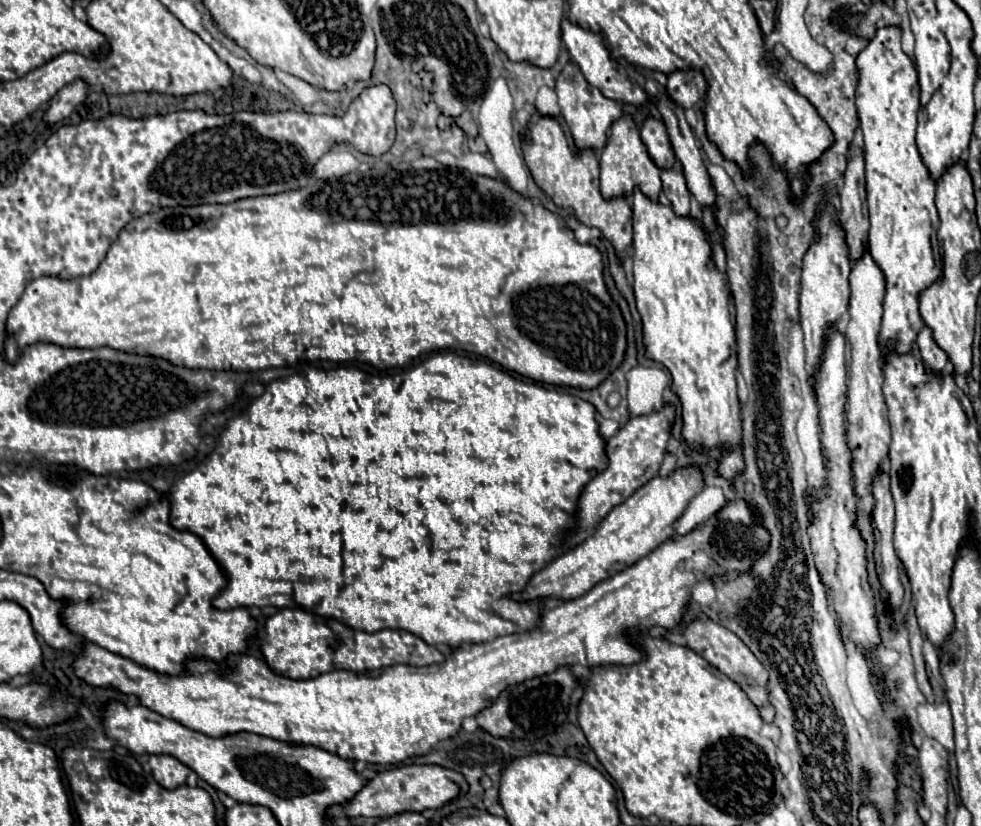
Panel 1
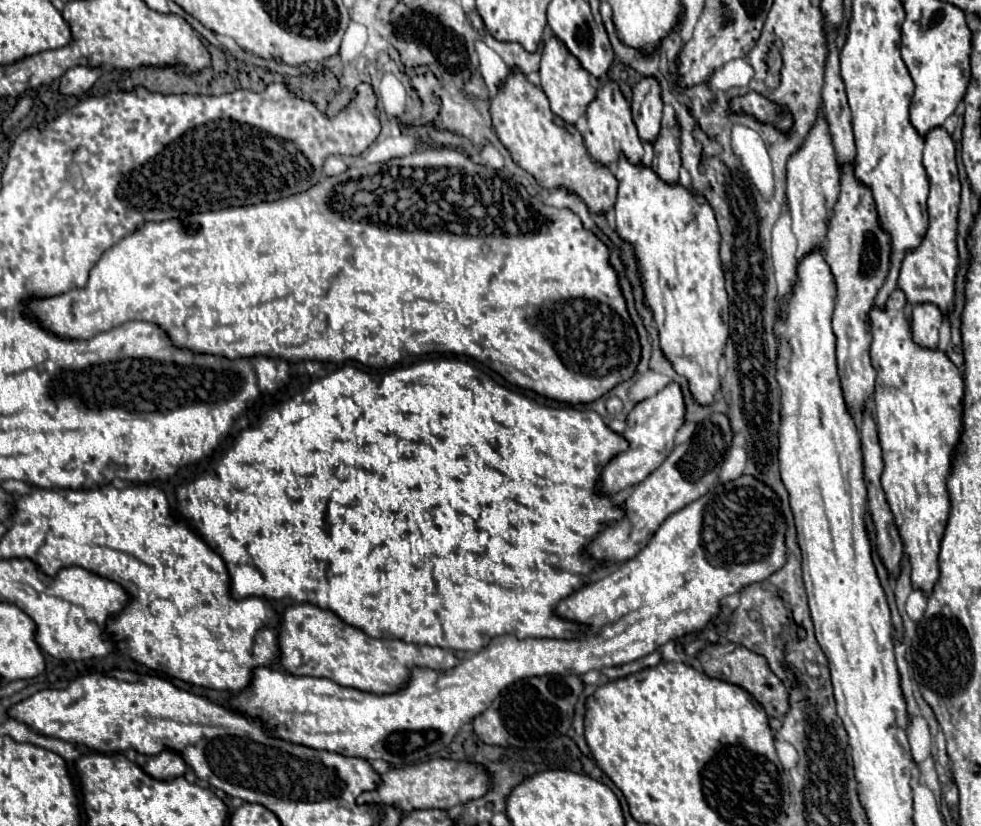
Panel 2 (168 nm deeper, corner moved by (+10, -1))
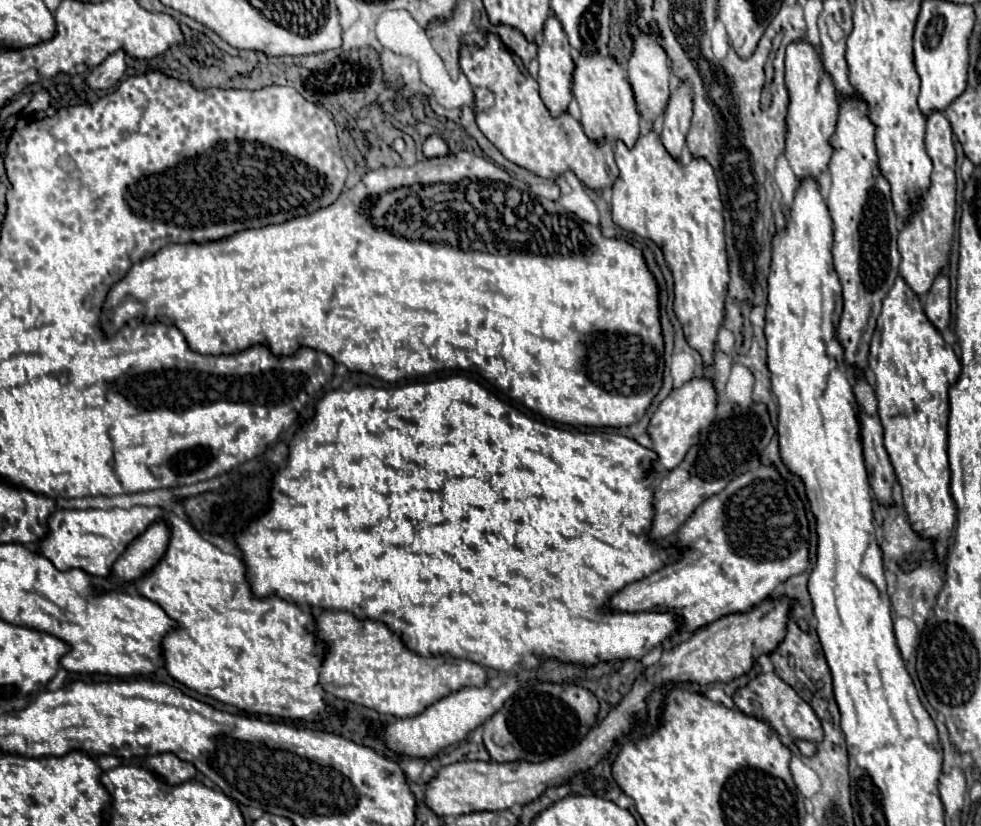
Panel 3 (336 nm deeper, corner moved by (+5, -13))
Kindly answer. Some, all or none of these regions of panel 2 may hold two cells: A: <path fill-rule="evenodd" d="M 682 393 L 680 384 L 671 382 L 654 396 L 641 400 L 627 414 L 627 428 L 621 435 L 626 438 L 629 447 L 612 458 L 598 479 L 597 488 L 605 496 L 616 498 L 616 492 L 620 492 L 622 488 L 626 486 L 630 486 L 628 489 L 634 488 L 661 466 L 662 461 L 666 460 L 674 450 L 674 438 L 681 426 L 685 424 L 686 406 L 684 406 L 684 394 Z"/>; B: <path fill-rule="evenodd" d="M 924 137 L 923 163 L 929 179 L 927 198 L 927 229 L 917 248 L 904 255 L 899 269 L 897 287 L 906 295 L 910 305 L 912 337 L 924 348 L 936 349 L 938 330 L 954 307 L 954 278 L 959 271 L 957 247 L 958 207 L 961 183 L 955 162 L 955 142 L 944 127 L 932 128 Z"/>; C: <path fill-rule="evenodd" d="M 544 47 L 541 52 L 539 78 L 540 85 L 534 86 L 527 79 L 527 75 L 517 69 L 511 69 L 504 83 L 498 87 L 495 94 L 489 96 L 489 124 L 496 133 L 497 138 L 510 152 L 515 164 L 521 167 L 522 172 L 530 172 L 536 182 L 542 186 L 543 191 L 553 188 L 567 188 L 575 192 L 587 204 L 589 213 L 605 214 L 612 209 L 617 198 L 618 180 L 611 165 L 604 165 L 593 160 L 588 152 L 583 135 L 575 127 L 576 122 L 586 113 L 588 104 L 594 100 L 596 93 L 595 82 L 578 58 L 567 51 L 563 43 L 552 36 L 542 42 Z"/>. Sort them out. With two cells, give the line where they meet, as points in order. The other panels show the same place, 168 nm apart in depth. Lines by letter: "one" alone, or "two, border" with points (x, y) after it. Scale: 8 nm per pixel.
A: one
B: two, border (910, 306), (913, 303), (930, 302), (934, 303), (946, 314)
C: two, border (538, 87), (545, 93), (549, 109), (563, 123), (574, 125)

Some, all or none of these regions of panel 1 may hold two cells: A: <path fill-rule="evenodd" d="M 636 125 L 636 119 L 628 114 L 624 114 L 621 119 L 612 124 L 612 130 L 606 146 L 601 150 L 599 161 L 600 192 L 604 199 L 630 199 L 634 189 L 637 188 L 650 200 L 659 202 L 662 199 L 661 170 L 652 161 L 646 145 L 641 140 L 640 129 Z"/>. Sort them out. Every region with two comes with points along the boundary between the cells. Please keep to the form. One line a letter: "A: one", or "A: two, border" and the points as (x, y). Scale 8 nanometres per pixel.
A: one

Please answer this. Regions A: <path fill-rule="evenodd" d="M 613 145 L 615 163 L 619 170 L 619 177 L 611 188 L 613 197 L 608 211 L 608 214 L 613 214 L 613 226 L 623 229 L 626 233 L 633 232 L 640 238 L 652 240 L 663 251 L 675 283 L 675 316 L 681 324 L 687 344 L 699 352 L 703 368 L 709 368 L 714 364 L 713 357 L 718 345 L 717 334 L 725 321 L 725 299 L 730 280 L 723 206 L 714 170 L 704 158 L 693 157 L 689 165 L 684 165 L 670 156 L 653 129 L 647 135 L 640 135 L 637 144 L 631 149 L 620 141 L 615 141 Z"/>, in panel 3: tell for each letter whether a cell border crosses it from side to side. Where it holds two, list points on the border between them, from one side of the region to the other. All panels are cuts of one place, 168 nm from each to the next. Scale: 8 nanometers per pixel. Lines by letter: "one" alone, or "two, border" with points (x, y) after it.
A: one

